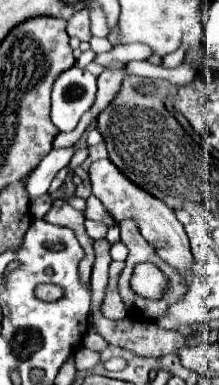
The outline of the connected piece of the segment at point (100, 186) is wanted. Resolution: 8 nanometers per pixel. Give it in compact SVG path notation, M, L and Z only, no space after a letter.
M109 158L93 162L89 168L89 178L91 178L91 186L93 186L93 196L97 196L107 206L107 212L115 218L115 222L133 220L145 240L149 240L149 242L165 240L167 242L167 248L157 250L157 254L165 262L169 262L173 268L177 268L185 276L185 282L189 284L189 278L185 272L193 268L193 256L189 250L189 240L183 230L183 224L175 218L175 212L171 208L167 208L163 202L159 202L155 196L147 194L145 190L139 190L139 186L135 186L129 178L125 178L119 172L119 168L113 166L113 162Z

